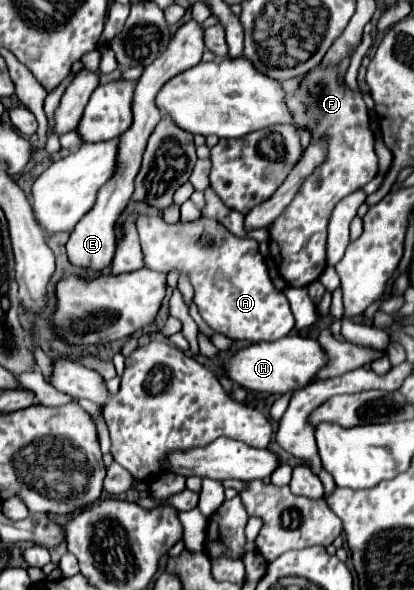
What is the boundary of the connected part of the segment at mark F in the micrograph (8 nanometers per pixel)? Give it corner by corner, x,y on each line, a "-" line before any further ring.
317,65
311,71
307,71
299,81
299,91
287,99
287,107
293,111
293,125
297,129
305,129
311,135
311,141
325,139
327,141
327,157
321,165
315,167
313,175
309,175
293,201
287,205
287,209
267,227
269,231
269,251
271,257
279,269
279,275
285,279
287,285
303,287
319,279
325,263
325,247
327,247
327,223
331,217
333,207
349,193
365,187
375,175
377,175
377,155
373,151
373,131
369,127
369,111
363,101
361,93
351,91
351,87
343,81
339,75
337,65

